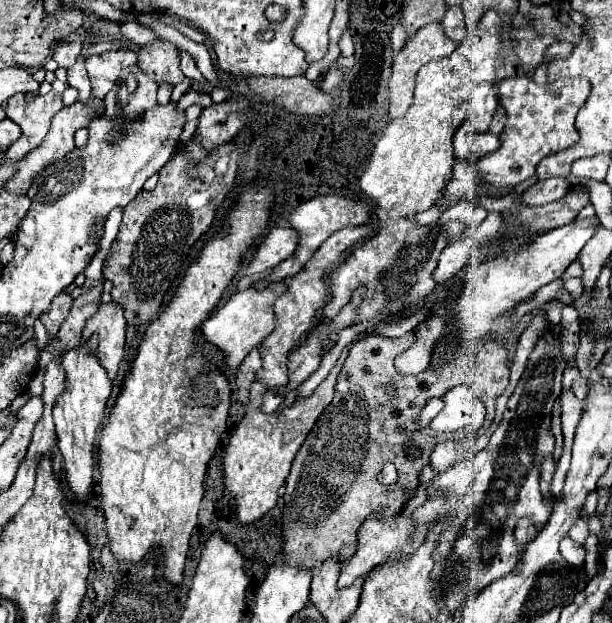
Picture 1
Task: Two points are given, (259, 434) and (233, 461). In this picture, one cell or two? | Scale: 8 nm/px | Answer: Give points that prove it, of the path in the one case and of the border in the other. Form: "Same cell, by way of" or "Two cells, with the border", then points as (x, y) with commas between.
Same cell, by way of (248, 450)

